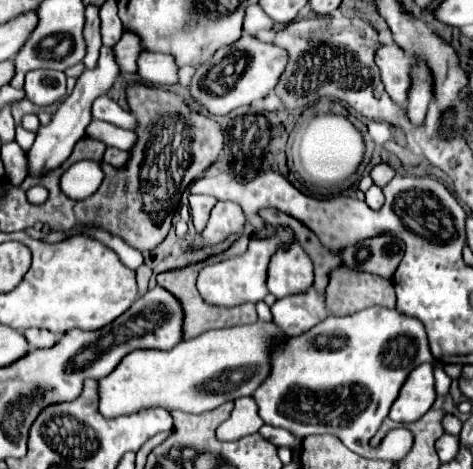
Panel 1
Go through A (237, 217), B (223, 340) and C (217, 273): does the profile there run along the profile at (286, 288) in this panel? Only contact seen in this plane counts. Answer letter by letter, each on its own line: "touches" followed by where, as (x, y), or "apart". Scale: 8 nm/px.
A: apart
B: apart
C: touches (269, 264)

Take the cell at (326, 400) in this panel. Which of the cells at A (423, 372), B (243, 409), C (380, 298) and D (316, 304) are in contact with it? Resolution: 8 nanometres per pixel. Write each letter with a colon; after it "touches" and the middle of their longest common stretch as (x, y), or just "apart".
A: touches (403, 383)
B: touches (257, 410)
C: touches (361, 310)
D: touches (308, 329)

